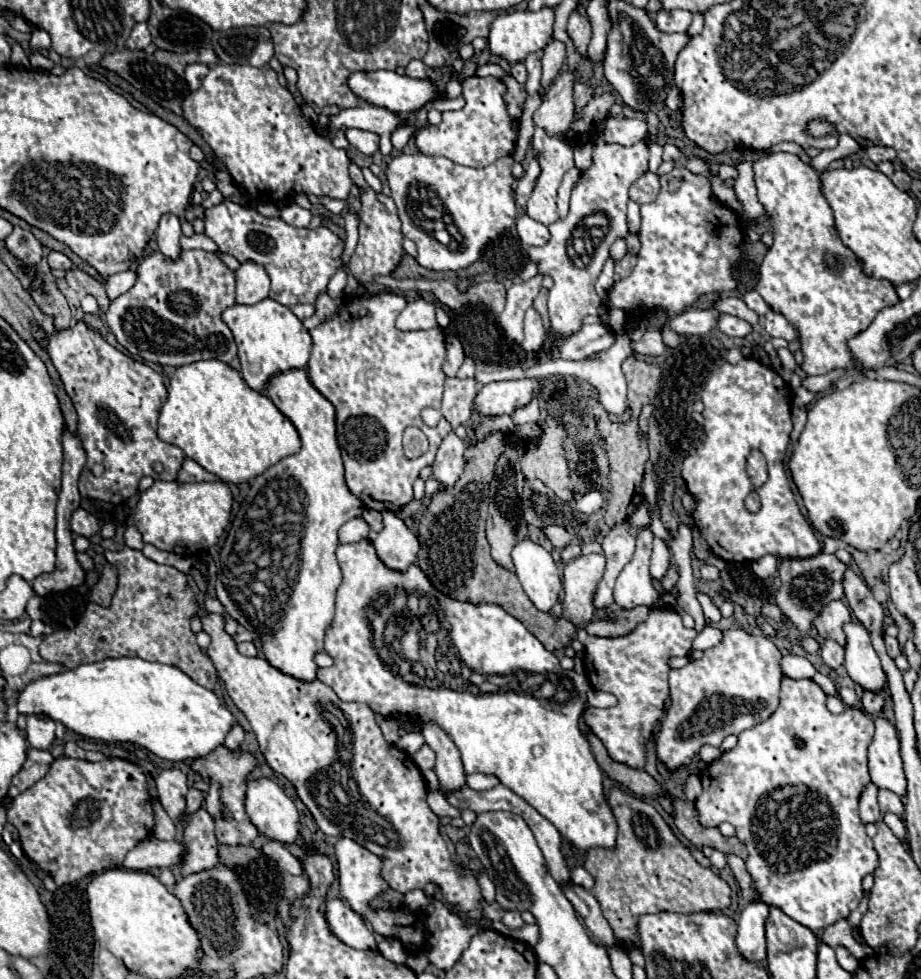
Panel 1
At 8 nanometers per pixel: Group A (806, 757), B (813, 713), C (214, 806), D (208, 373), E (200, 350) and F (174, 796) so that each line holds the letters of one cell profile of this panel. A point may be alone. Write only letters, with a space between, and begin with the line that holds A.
A B
C
D
E
F

